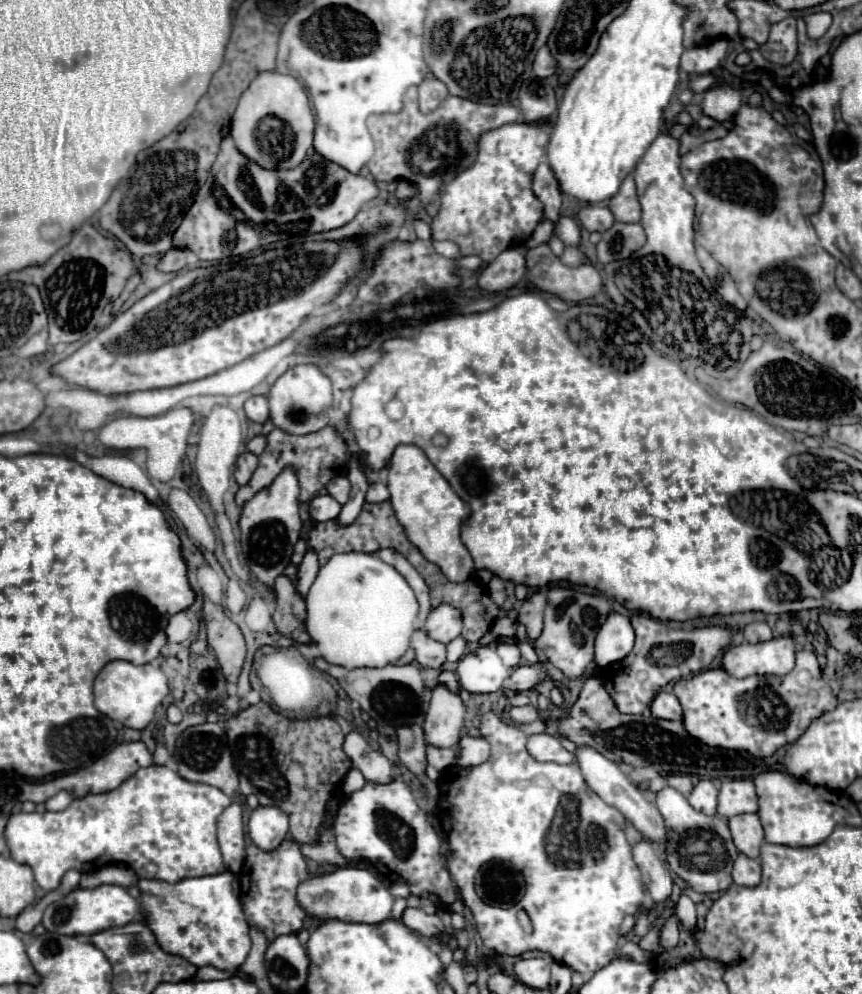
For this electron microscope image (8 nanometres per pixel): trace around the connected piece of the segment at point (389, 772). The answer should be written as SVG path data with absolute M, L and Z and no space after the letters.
M351 731L345 735L343 741L345 755L353 761L353 765L365 775L367 781L373 783L389 783L393 779L393 765L387 761L387 757L373 749L367 741L367 737L359 731Z

